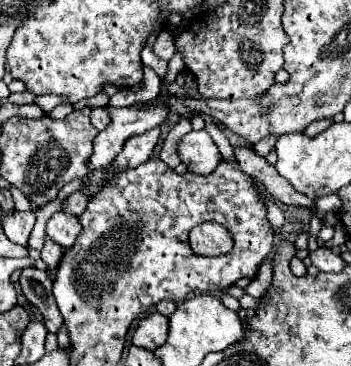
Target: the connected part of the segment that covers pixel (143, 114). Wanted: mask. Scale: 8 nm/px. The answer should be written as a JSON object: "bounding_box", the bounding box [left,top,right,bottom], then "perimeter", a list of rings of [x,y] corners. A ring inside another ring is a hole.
{"bounding_box":[88,103,170,171],"perimeter":[[[164,103],[146,105],[144,109],[134,107],[106,107],[106,109],[112,121],[94,140],[94,155],[88,163],[90,171],[112,163],[112,159],[122,151],[126,139],[162,125],[170,115],[168,105]]]}

